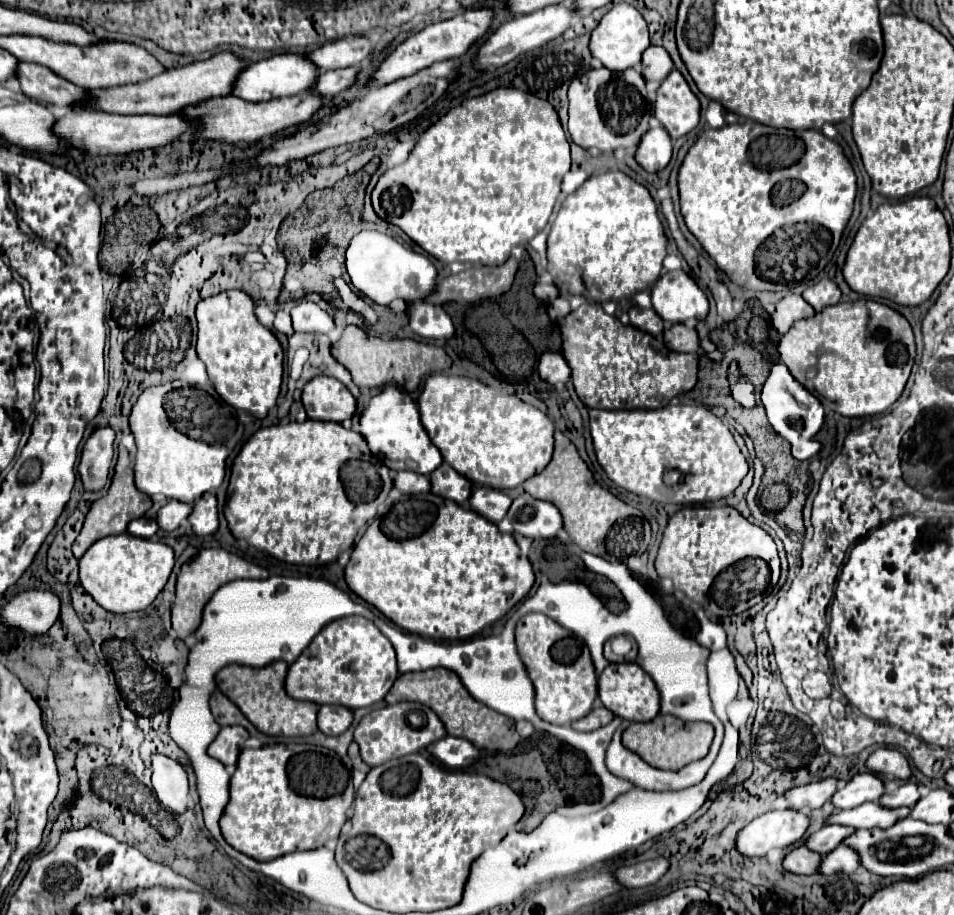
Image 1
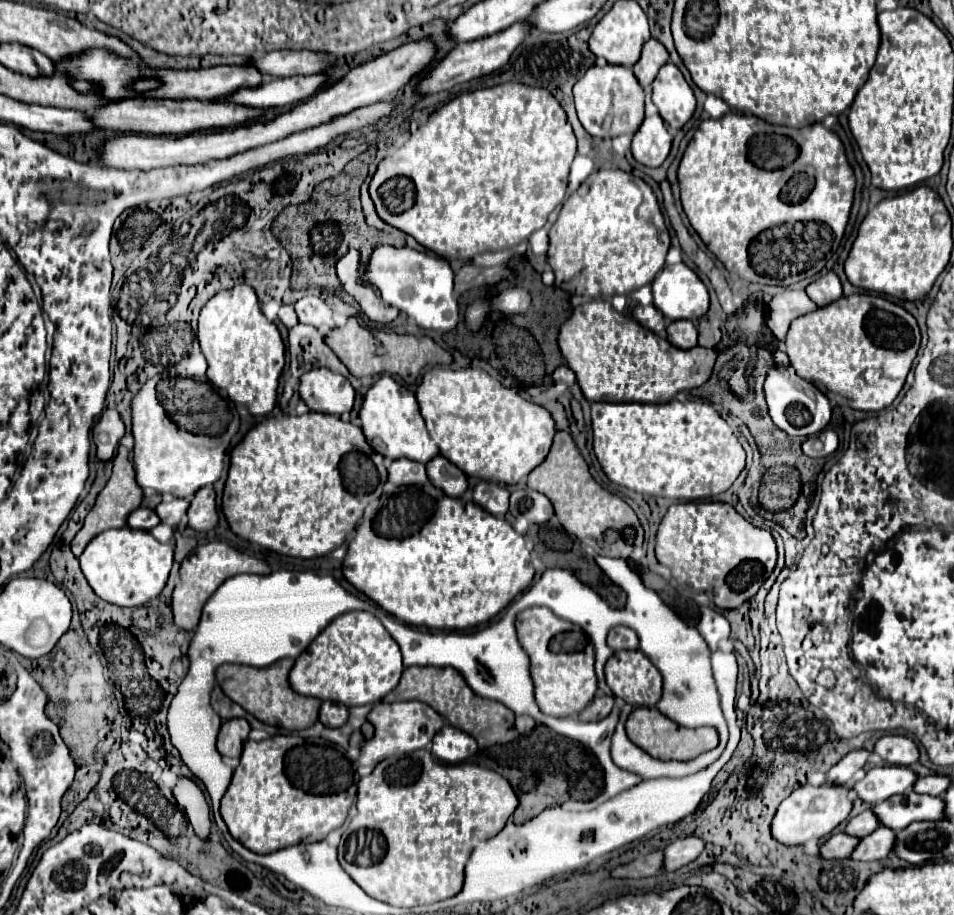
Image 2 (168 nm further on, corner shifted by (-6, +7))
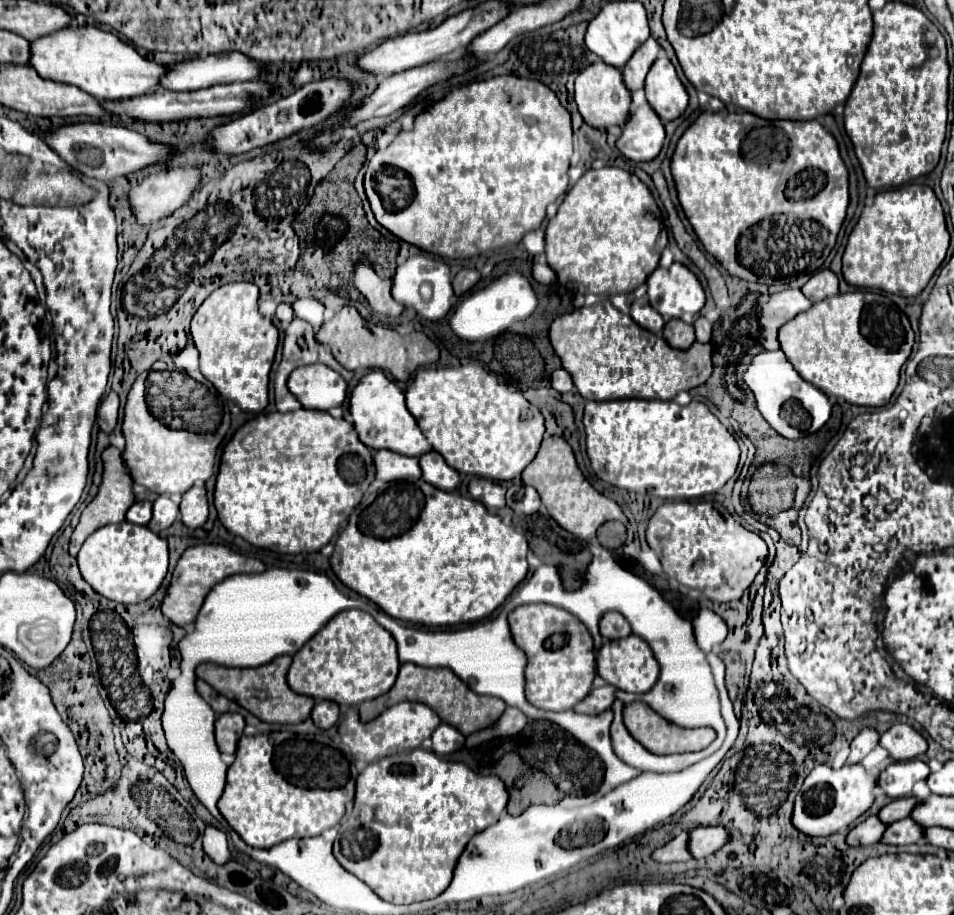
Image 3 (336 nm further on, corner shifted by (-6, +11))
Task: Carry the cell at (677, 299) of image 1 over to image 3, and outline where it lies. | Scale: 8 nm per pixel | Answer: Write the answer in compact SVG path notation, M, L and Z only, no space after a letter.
M673 263L669 269L657 267L649 275L647 287L649 303L665 319L677 319L685 313L697 315L705 305L701 281L683 263Z

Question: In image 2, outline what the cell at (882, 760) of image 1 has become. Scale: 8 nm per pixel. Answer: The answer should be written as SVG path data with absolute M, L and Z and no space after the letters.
M885 735L875 743L873 751L881 755L889 765L909 767L919 759L919 749L915 741L905 735Z

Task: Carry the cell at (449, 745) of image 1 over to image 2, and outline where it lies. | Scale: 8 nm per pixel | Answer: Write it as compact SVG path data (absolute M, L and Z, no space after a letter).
M445 725L435 737L433 737L433 749L431 753L435 753L437 759L445 761L445 763L461 763L467 757L475 755L479 751L475 739L467 733L463 733L457 727Z

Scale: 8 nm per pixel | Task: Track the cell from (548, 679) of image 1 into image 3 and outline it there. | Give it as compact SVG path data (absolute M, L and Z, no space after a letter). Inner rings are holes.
M529 603L509 613L509 625L515 643L527 655L525 695L531 705L547 711L567 711L573 709L579 701L583 701L583 697L587 697L593 679L597 675L597 667L595 667L593 639L587 627L577 617L553 605ZM555 633L567 635L567 643L559 649L547 649L545 641Z

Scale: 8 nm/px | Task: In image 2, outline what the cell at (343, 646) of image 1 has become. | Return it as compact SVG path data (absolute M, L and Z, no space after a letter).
M351 611L327 625L319 637L297 657L289 683L299 695L335 701L345 707L381 701L397 683L403 671L401 651L379 619L367 611Z

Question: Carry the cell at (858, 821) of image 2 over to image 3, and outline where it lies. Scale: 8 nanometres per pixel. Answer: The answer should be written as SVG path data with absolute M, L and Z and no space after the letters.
M903 797L903 799L895 799L895 801L891 801L891 803L887 803L879 813L877 813L877 817L879 817L879 821L883 821L883 823L893 823L893 821L899 821L899 819L905 819L905 817L909 817L909 813L911 813L911 809L917 805L917 799L915 797Z

